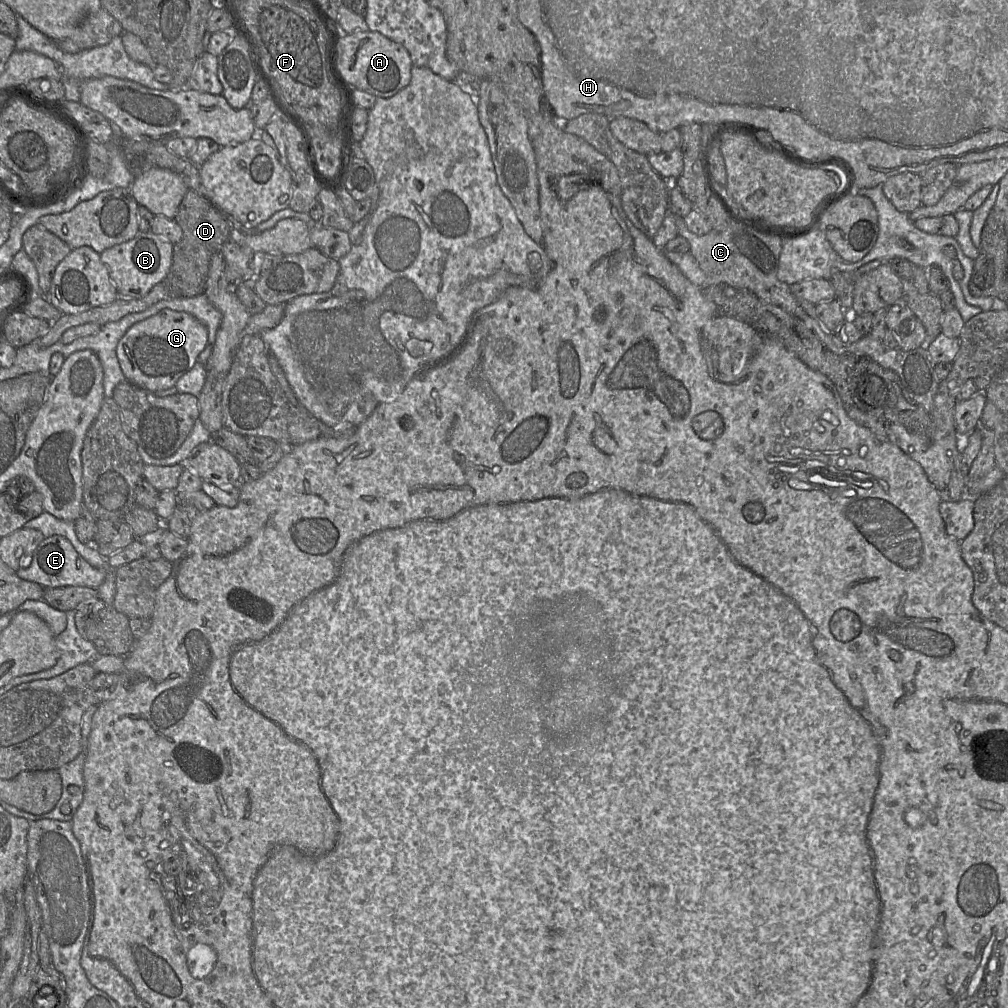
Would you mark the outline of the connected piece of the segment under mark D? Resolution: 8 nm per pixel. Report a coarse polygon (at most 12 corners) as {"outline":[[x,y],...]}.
{"outline":[[188,189],[174,220],[163,281],[172,299],[205,292],[212,255],[232,238],[227,217]]}

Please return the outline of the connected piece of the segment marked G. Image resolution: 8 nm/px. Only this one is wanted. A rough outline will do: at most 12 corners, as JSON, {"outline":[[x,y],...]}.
{"outline":[[191,314],[135,323],[116,354],[126,380],[175,387],[208,344]]}

